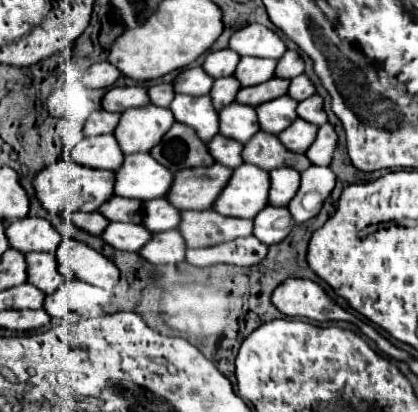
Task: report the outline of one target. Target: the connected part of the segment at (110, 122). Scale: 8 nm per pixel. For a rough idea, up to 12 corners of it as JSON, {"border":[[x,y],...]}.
{"border":[[94,112],[86,122],[88,136],[110,134],[120,114]]}

